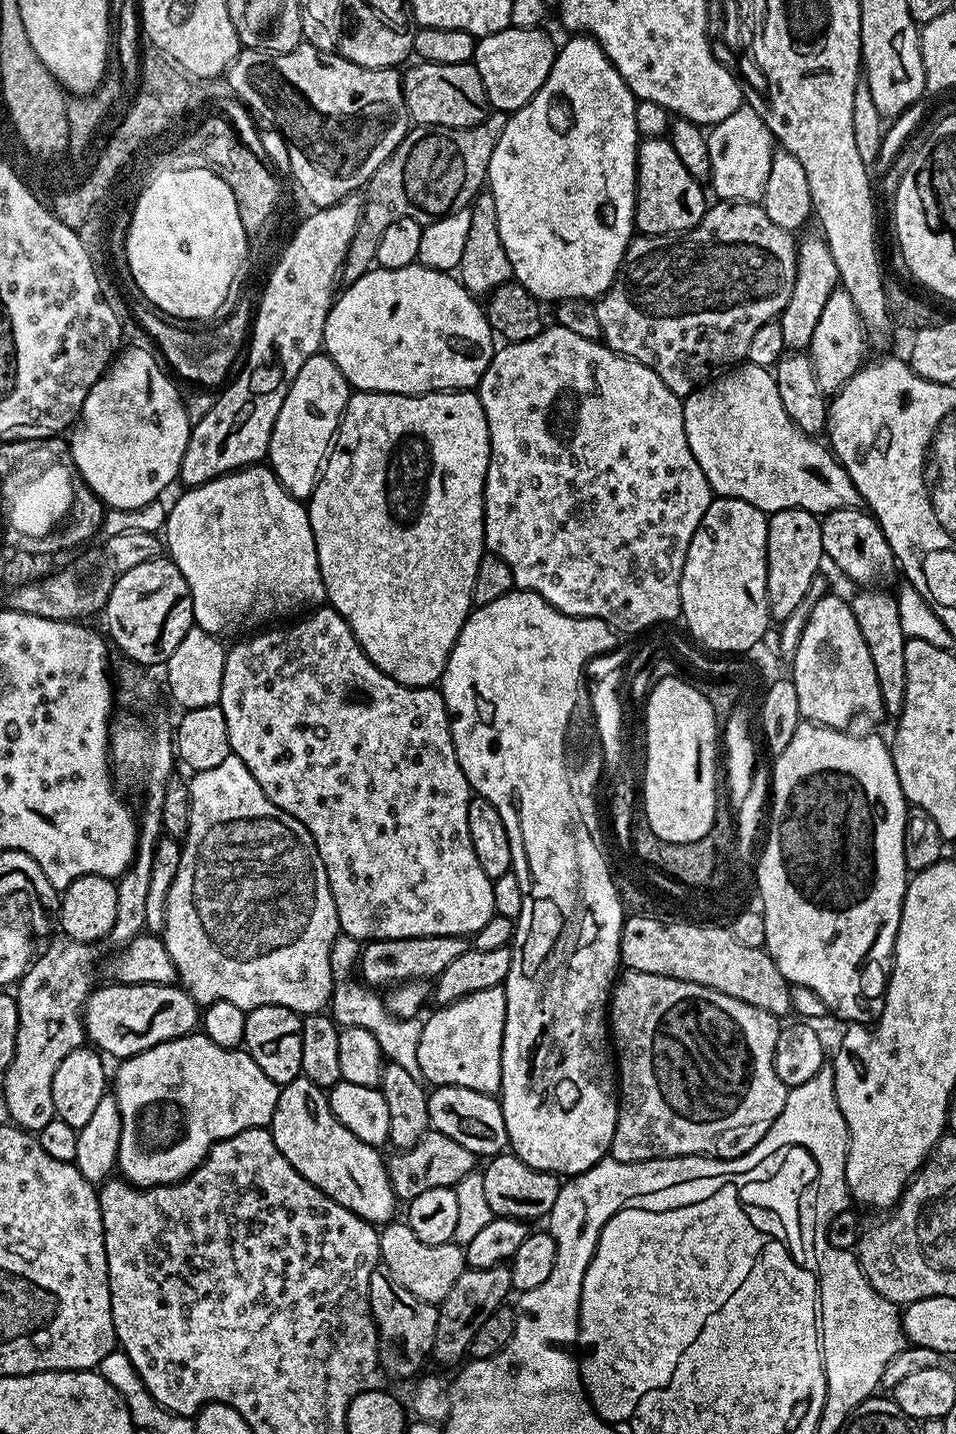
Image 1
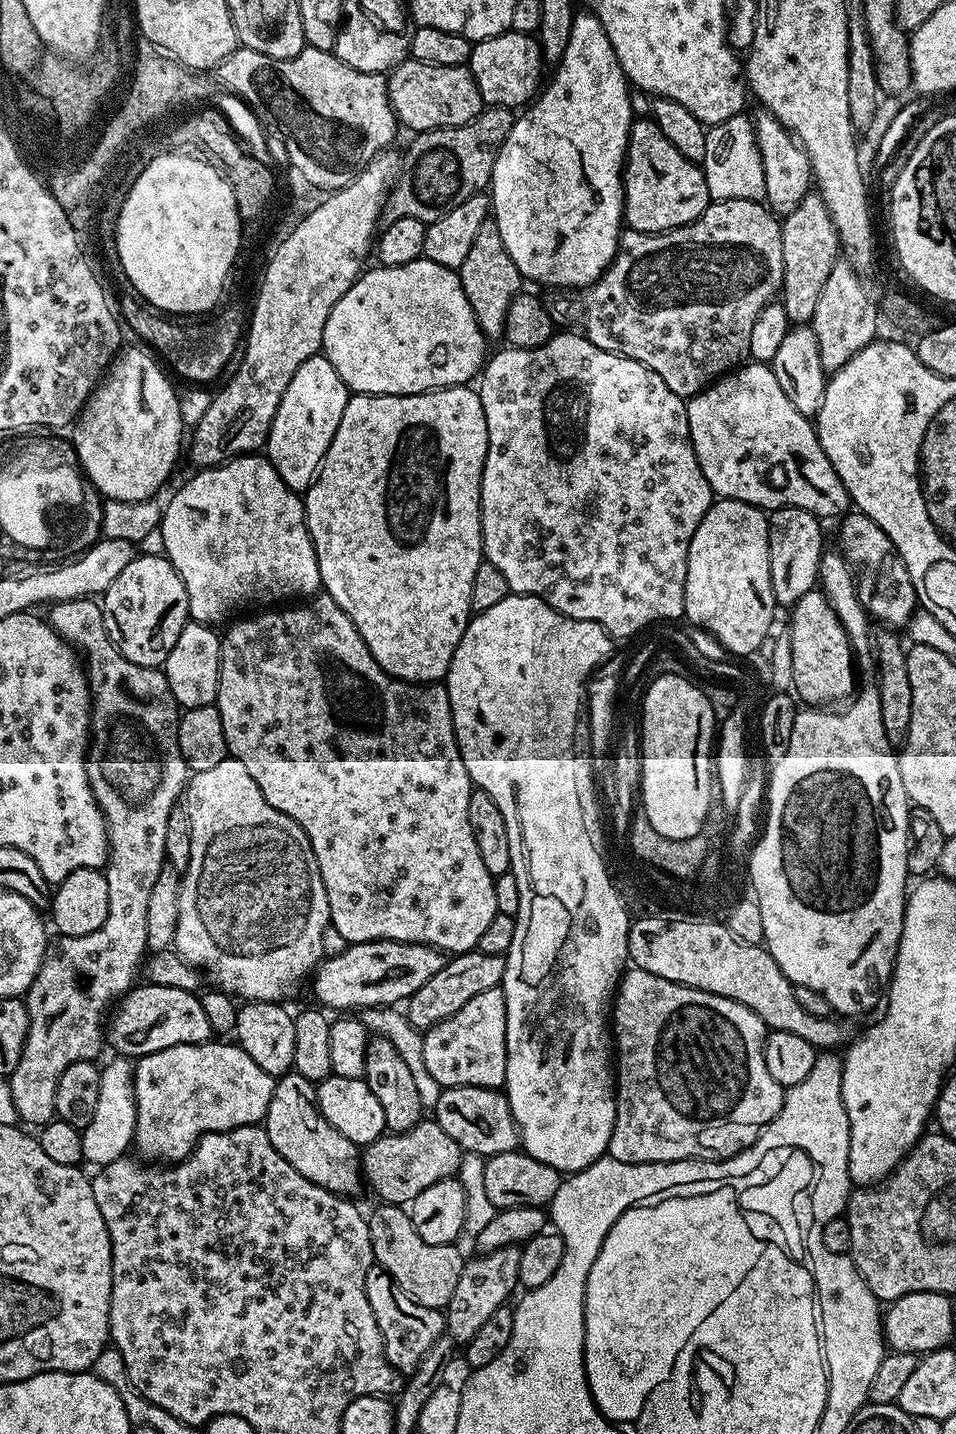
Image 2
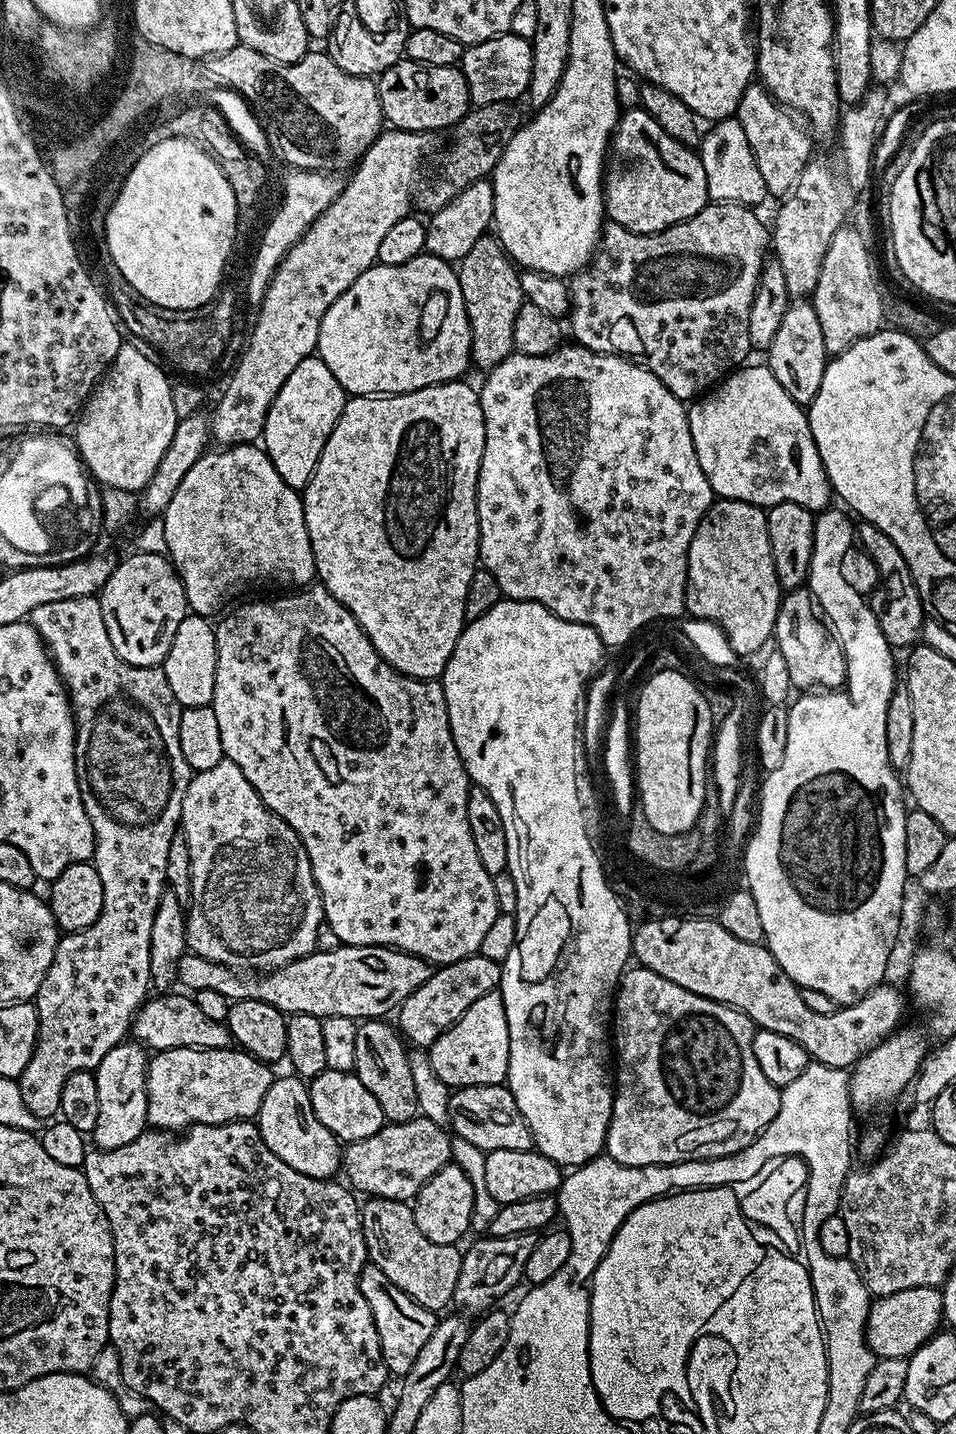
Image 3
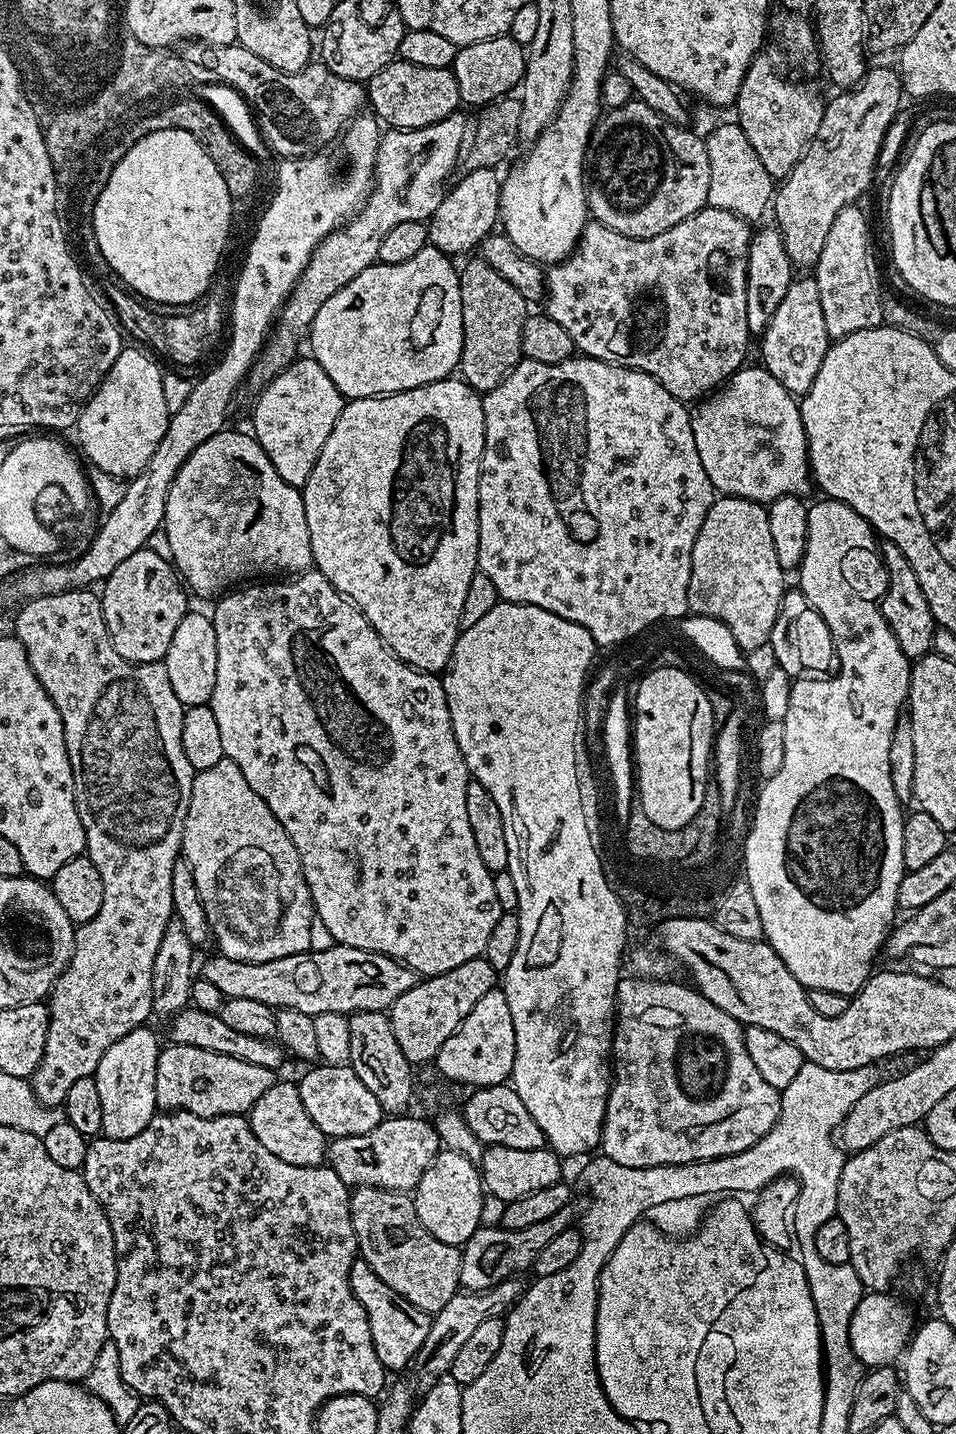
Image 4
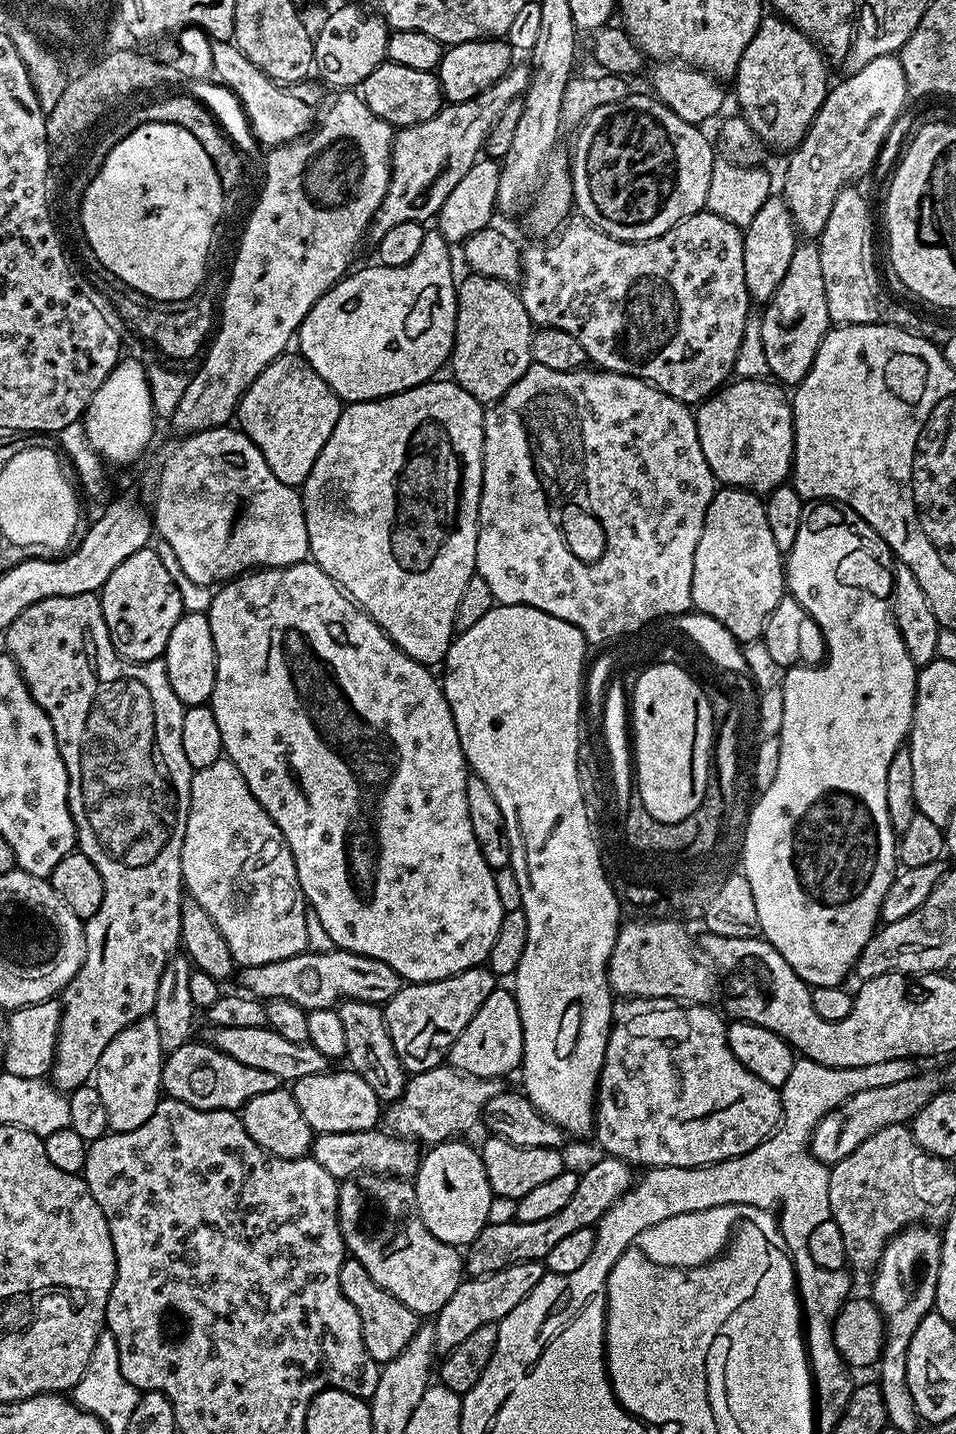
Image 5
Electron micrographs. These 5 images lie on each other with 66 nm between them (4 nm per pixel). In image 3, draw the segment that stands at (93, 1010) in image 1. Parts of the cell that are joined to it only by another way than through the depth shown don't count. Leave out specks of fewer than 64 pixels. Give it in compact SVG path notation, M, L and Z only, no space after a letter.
M156 994L144 1001L132 1020L130 1036L135 1043L153 1053L171 1048L231 1048L234 1041L227 1023L210 1018L198 1010L191 995Z

